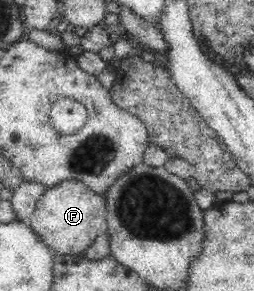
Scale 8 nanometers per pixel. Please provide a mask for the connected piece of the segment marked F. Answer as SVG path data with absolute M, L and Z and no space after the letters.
M65 180L53 187L46 188L39 197L35 211L30 215L28 224L53 253L79 256L97 239L100 232L106 231L106 201L103 195L91 191L83 182Z

